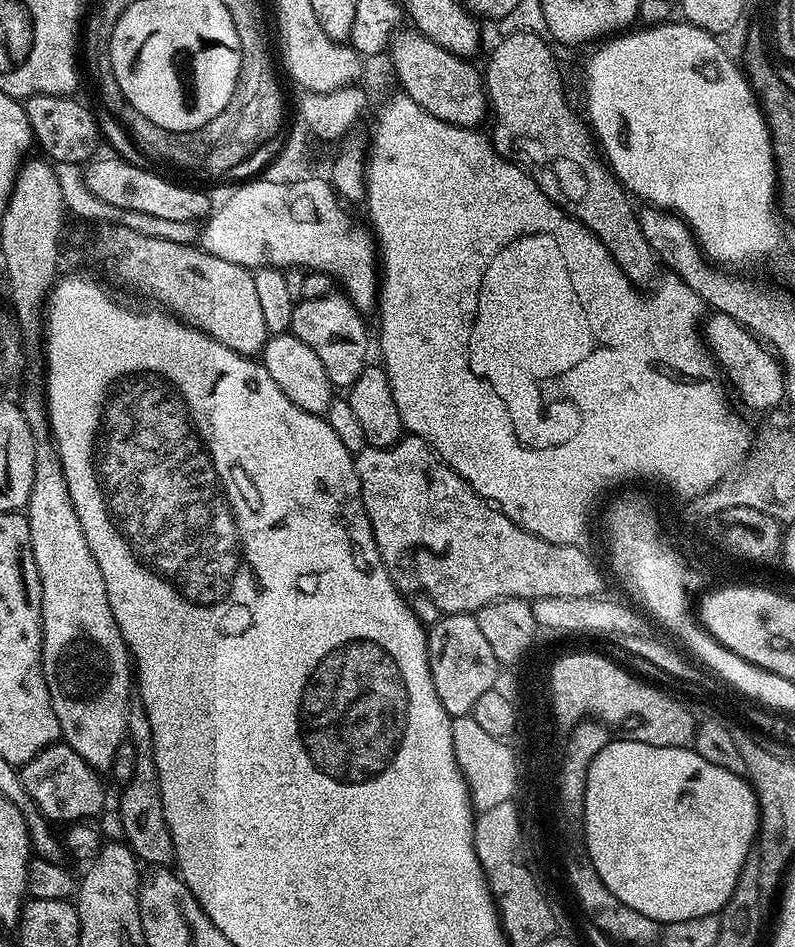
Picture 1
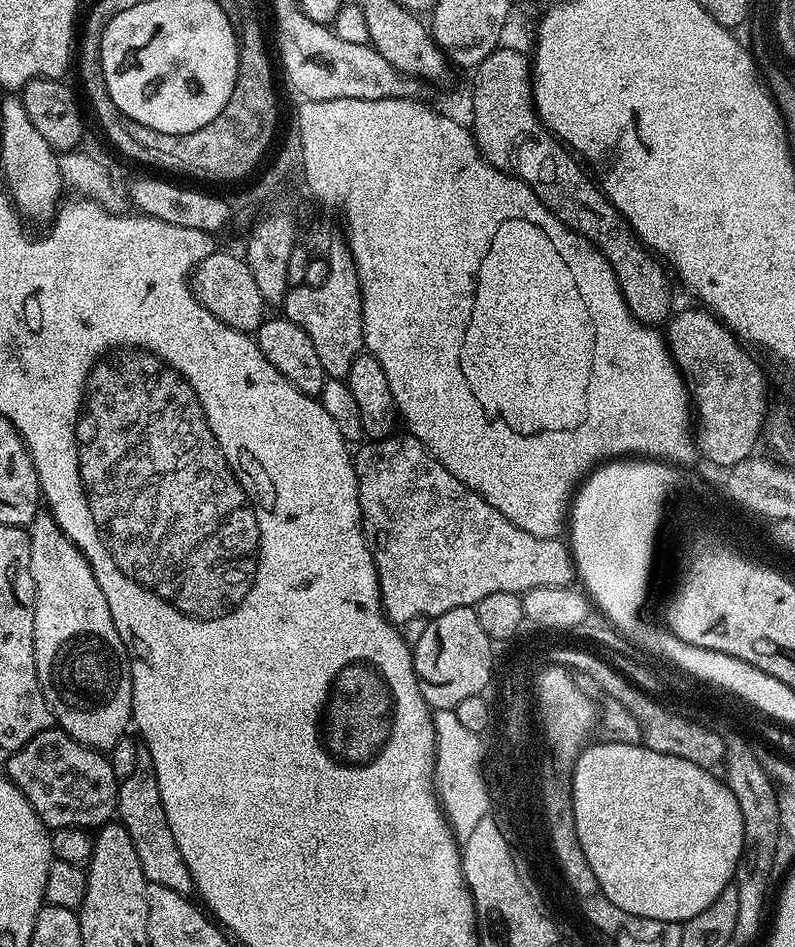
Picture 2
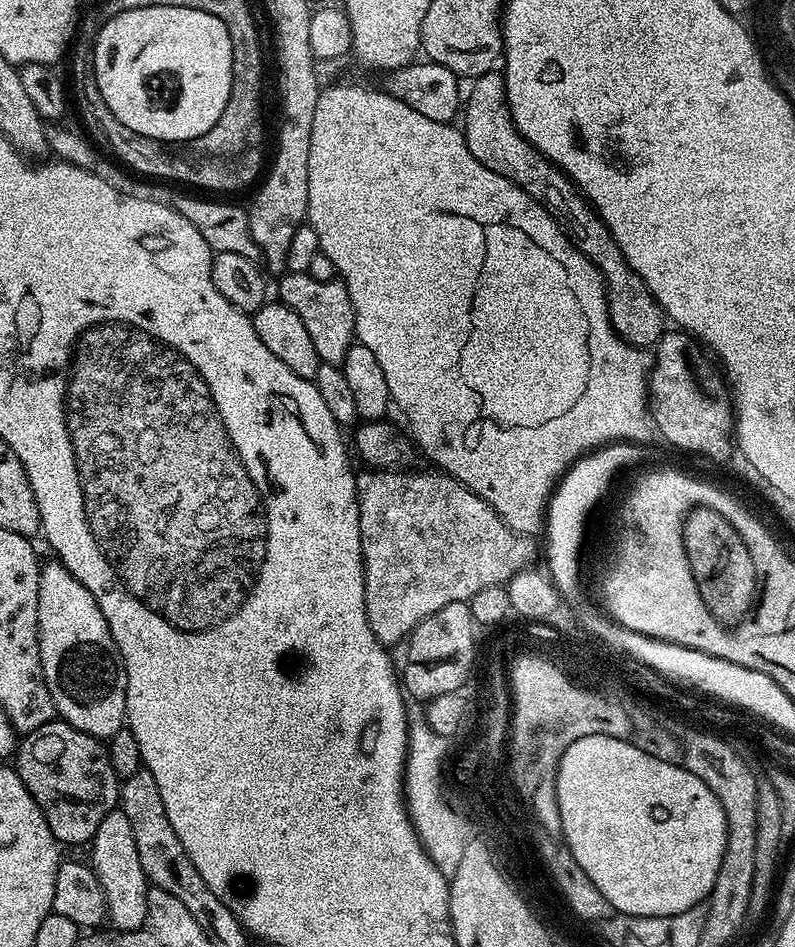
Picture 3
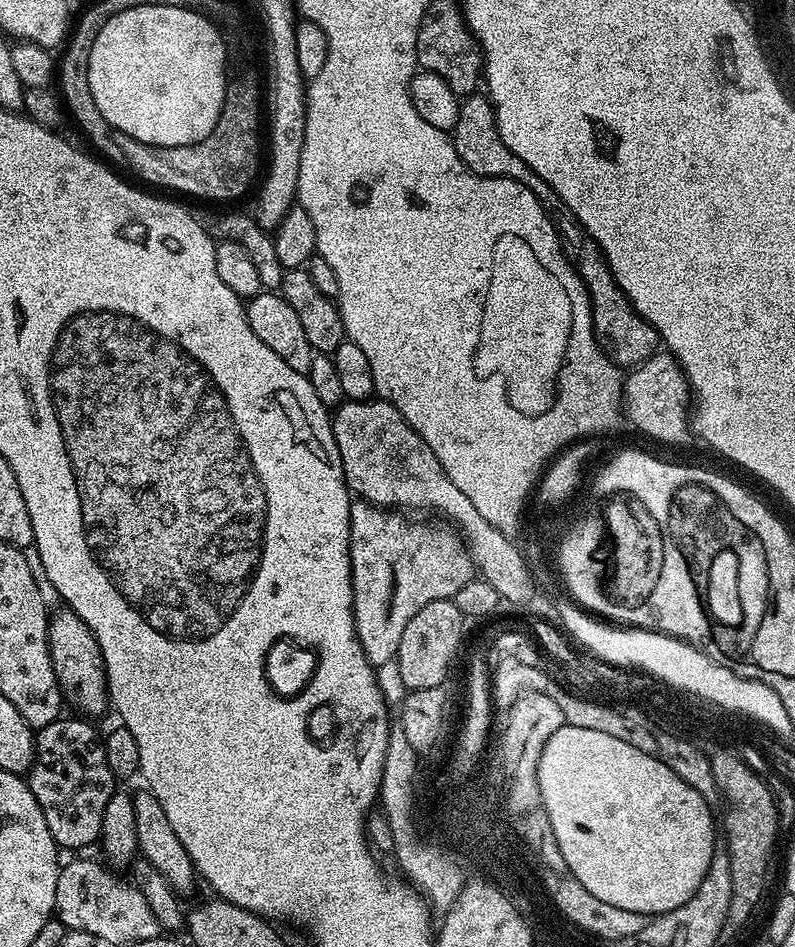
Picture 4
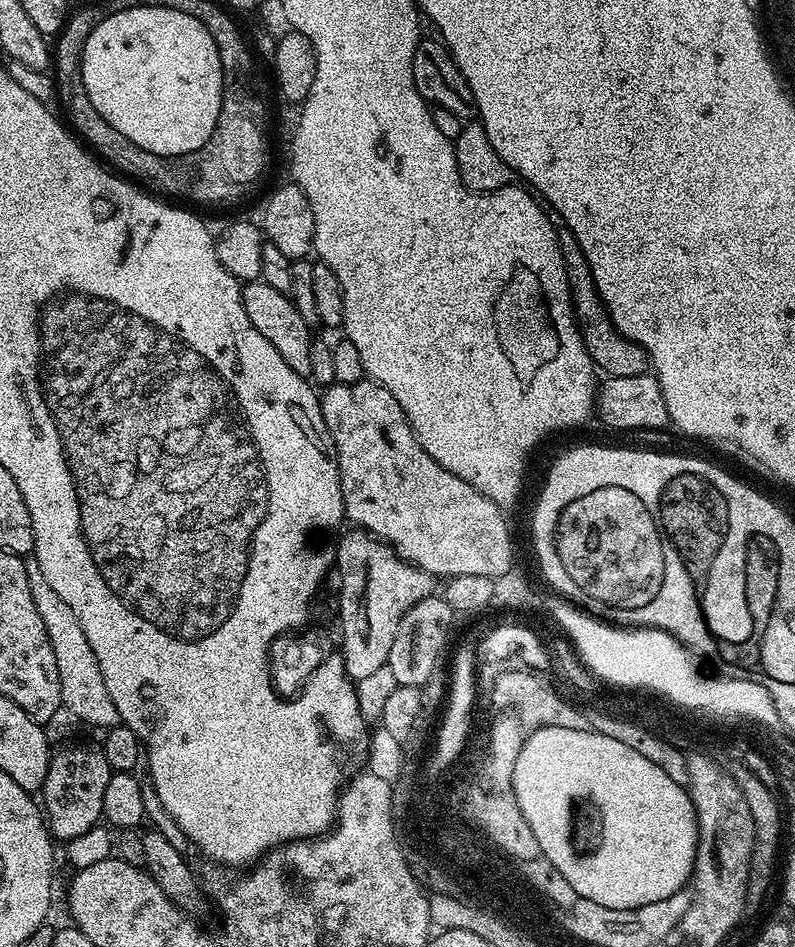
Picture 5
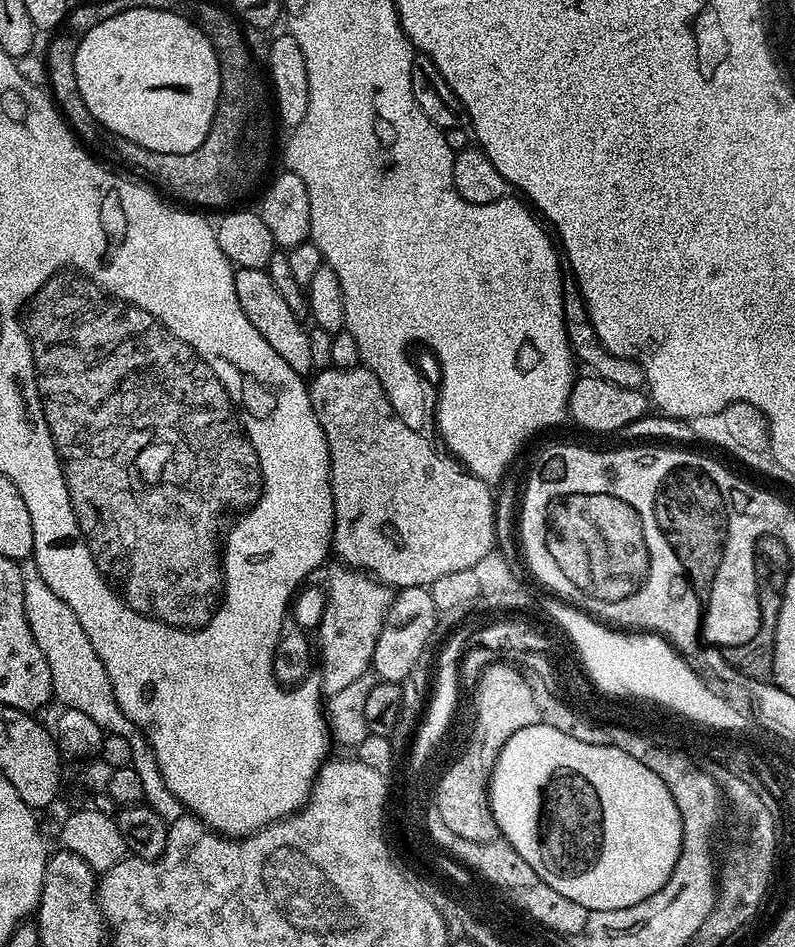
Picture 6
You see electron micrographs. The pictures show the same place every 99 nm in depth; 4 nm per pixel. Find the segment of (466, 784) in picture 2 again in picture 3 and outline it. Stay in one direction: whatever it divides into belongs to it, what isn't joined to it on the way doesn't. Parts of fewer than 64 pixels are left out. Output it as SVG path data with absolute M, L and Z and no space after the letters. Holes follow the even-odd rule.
M415 701L406 706L408 752L404 765L405 803L408 805L409 816L420 843L440 872L450 878L457 872L458 865L462 862L466 844L462 840L462 824L442 804L438 796L438 764L444 752L444 744L440 744L440 738L434 738L432 734L428 734L426 726L418 718L418 710L423 703L423 701Z

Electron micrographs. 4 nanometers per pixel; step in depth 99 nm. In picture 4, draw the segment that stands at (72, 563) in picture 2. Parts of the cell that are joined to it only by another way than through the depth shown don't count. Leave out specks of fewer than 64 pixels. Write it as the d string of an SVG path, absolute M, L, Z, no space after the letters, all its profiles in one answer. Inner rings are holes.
M63 610L48 622L48 645L52 655L52 665L60 691L69 705L77 708L77 713L85 717L100 716L109 711L108 671L104 668L102 650L86 622L71 610Z

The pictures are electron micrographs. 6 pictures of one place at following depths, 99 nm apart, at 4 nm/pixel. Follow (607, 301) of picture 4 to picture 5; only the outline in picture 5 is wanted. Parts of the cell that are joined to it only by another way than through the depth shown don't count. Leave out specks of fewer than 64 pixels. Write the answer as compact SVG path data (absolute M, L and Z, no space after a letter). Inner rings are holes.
M560 226L556 228L556 240L560 244L560 253L566 270L566 278L572 291L572 311L576 313L576 323L580 326L580 337L590 354L592 363L596 365L601 373L608 376L630 378L631 376L645 375L650 368L648 351L641 344L635 344L632 340L627 340L612 325L608 308L598 294L594 278L590 274L590 266L582 254L574 234L569 228Z

